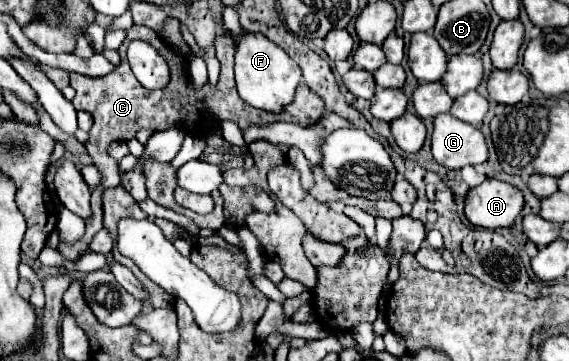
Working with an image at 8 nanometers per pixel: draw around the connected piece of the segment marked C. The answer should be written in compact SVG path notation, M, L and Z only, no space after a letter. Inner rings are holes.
M133 26L129 32L127 32L127 38L125 42L121 44L119 48L119 54L121 54L121 64L117 66L115 72L107 74L107 76L99 76L99 78L91 78L91 76L83 76L83 74L71 74L71 86L75 88L75 98L73 98L73 106L77 110L87 110L91 112L93 116L93 128L89 130L89 140L85 144L87 152L91 154L91 158L95 160L95 166L101 170L103 174L103 180L101 184L93 190L91 194L91 218L85 222L85 234L73 242L73 244L67 244L59 238L59 250L65 258L69 260L77 260L81 254L87 252L87 246L91 242L91 238L103 228L103 210L101 210L101 192L105 188L111 188L111 186L119 186L119 174L113 172L117 170L115 168L115 160L107 154L107 148L111 142L117 142L117 140L131 140L135 138L137 130L141 130L143 126L149 126L153 132L157 130L167 130L171 126L175 128L181 128L186 133L199 134L199 124L204 132L217 128L219 122L223 120L231 120L239 126L239 130L245 130L253 124L259 124L259 126L265 126L265 124L273 124L273 122L293 122L293 124L299 124L299 126L311 126L315 122L319 122L319 116L323 114L323 108L325 108L325 102L315 94L311 92L305 84L299 84L297 86L297 92L295 92L295 98L291 104L287 104L279 114L273 114L273 112L263 112L263 110L255 110L251 108L249 104L245 104L243 100L239 100L239 94L235 90L235 80L233 80L233 54L235 54L235 40L231 36L225 36L225 34L217 34L215 38L215 54L221 62L221 74L219 74L219 82L215 86L211 86L209 82L197 90L189 78L189 60L185 56L179 56L175 54L169 46L167 46L167 64L169 64L169 70L171 70L171 82L161 88L161 90L147 90L143 88L137 78L133 76L129 64L127 64L127 46L131 40L147 40L145 32L153 32L151 28L147 26Z

